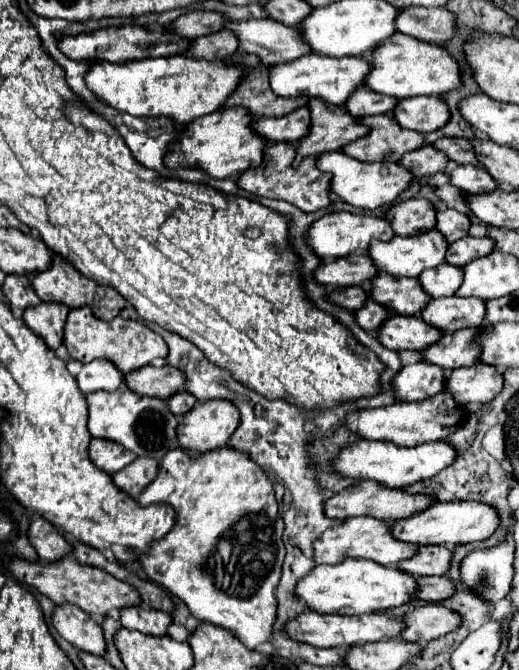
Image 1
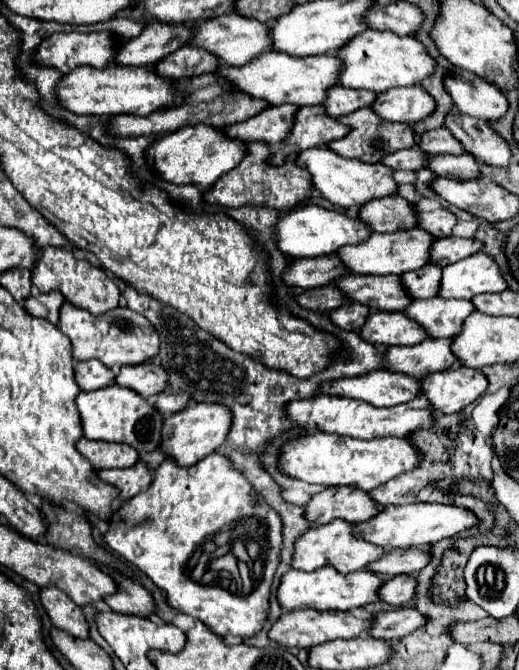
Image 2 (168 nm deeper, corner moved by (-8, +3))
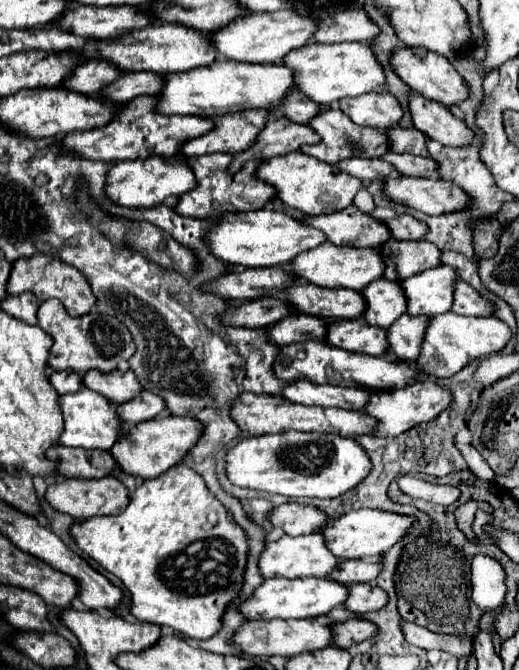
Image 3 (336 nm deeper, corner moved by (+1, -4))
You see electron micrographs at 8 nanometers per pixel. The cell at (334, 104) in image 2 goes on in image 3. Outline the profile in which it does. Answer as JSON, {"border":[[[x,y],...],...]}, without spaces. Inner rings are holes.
{"border":[[[294,91],[286,97],[286,103],[282,107],[278,107],[276,111],[270,111],[270,113],[278,113],[280,117],[294,119],[294,123],[308,125],[320,111],[322,109],[316,101],[308,99],[308,95],[304,95],[302,91]]]}

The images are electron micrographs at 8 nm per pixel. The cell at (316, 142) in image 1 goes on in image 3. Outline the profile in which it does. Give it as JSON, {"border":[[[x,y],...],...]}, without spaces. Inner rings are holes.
{"border":[[[274,119],[266,123],[262,135],[258,135],[258,143],[250,147],[250,151],[242,151],[242,155],[234,155],[230,169],[238,171],[244,167],[248,159],[272,159],[278,155],[286,155],[298,151],[302,145],[320,143],[320,135],[310,131],[310,125],[298,125],[290,119]]]}

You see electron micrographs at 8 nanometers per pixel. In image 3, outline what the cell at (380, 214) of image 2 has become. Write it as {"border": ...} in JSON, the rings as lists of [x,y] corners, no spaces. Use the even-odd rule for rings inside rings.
{"border":[[[350,205],[334,215],[308,217],[304,223],[324,231],[328,241],[334,245],[378,247],[392,237],[386,223],[362,213],[356,205]]]}

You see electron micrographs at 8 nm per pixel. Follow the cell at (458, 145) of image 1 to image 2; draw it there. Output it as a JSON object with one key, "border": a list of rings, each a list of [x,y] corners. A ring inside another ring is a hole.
{"border":[[[437,128],[437,130],[429,130],[421,134],[419,140],[419,148],[425,154],[463,154],[463,146],[459,144],[459,140],[455,140],[455,136],[451,136],[451,132],[447,128]]]}

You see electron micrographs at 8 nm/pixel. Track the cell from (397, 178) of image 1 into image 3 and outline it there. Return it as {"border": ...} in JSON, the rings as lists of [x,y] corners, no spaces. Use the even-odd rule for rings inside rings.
{"border":[[[302,151],[290,155],[280,155],[278,159],[264,161],[258,169],[258,177],[276,187],[278,197],[292,209],[298,209],[306,215],[328,215],[342,211],[354,203],[356,193],[362,189],[362,181],[340,171],[334,165],[326,165]]]}

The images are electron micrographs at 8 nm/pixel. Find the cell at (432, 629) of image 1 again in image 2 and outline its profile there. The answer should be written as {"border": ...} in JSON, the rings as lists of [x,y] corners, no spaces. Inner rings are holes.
{"border":[[[413,608],[379,612],[373,618],[375,618],[375,628],[371,628],[371,636],[385,642],[399,640],[425,624],[425,618]]]}

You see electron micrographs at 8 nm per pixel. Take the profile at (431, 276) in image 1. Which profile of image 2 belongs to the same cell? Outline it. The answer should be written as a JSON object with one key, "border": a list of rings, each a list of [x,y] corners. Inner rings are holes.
{"border":[[[425,264],[419,270],[411,270],[399,276],[401,286],[409,294],[409,298],[419,300],[419,298],[431,298],[437,296],[439,290],[439,280],[441,280],[441,266],[437,264]]]}

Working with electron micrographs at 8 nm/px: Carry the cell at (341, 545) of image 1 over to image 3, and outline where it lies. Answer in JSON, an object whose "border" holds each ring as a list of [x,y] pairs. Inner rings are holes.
{"border":[[[310,533],[302,537],[282,535],[278,541],[270,541],[260,555],[260,571],[264,579],[270,579],[270,577],[286,577],[286,579],[328,577],[338,567],[338,563],[340,559],[326,549],[322,533]]]}

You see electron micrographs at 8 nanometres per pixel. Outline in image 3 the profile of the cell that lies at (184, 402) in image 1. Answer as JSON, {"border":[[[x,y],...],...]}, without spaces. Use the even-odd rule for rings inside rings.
{"border":[[[142,391],[132,401],[118,407],[118,415],[126,419],[126,423],[142,423],[158,417],[166,409],[166,401],[160,395],[154,395],[150,391]]]}

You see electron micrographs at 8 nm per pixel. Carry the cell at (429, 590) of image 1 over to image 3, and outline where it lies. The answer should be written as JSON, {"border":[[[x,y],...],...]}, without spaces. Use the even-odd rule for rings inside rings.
{"border":[[[358,583],[348,589],[348,599],[346,599],[346,609],[352,613],[370,613],[378,611],[388,603],[388,595],[382,587],[370,585],[370,583]]]}

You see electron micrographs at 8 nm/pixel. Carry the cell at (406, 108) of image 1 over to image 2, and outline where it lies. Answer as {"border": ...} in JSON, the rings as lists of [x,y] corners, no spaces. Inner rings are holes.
{"border":[[[391,88],[391,92],[381,92],[375,98],[375,114],[387,122],[415,124],[435,110],[435,102],[421,88]]]}

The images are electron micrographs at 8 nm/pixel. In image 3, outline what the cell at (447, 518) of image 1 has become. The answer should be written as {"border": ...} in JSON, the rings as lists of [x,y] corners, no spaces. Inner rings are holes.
{"border":[[[362,509],[362,511],[350,511],[338,519],[328,521],[328,527],[322,529],[322,535],[326,539],[326,547],[338,557],[338,559],[374,559],[378,555],[384,555],[390,547],[394,547],[400,539],[408,535],[408,529],[418,521],[414,515],[398,515],[378,509]]]}

